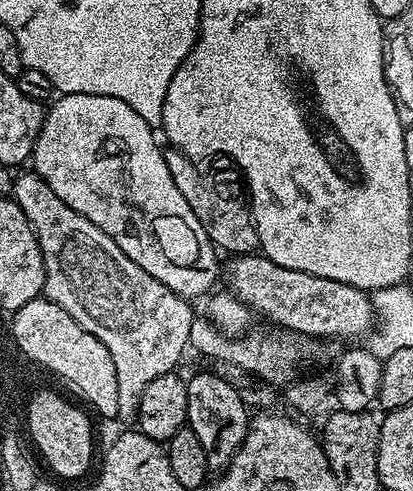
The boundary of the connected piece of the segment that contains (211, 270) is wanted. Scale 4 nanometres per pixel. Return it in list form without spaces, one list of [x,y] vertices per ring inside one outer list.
[[[63,93],[57,99],[54,106],[46,109],[46,118],[34,144],[33,172],[38,173],[40,179],[72,207],[72,211],[100,227],[132,263],[144,267],[144,271],[148,271],[152,279],[164,283],[168,291],[187,299],[205,298],[220,281],[220,253],[208,239],[204,227],[200,227],[200,219],[196,219],[192,207],[188,207],[188,199],[184,199],[176,188],[165,163],[163,146],[158,146],[154,138],[155,130],[144,123],[128,103],[112,99],[112,95]]]

